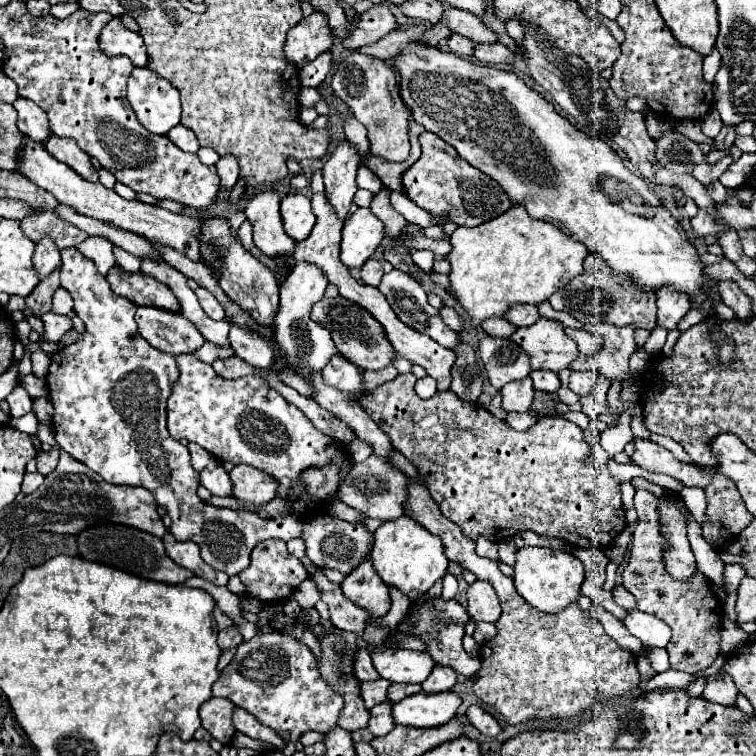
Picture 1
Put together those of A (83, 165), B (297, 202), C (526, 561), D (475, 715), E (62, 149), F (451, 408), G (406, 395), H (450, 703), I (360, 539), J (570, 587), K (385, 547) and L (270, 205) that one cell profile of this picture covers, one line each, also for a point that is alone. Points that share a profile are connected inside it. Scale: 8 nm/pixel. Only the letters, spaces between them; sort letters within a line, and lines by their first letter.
A E
B
C J
D
F G
H
I
K
L

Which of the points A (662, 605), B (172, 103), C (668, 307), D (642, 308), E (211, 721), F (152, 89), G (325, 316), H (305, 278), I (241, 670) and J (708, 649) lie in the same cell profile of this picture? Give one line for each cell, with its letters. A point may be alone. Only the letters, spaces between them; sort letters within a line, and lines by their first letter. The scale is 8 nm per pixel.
A J
B F
C
D
E
G
H
I

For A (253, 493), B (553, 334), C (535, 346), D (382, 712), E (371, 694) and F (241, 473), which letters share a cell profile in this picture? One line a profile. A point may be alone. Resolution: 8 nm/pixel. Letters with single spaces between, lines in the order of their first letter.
A F
B C
D
E

